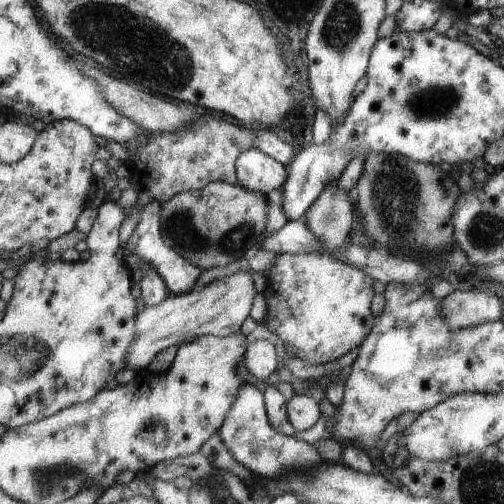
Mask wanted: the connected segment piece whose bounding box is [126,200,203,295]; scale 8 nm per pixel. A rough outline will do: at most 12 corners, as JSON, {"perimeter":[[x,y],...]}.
{"perimeter":[[161,205],[144,207],[127,241],[159,272],[170,294],[188,293],[203,273],[161,237]]}

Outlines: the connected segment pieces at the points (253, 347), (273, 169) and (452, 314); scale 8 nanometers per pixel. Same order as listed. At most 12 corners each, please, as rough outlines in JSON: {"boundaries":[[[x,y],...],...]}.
{"boundaries":[[[268,339],[252,341],[245,348],[243,364],[260,381],[278,366]],[[260,149],[236,162],[238,184],[270,197],[286,168]],[[458,286],[441,299],[450,330],[500,321],[489,290]]]}

